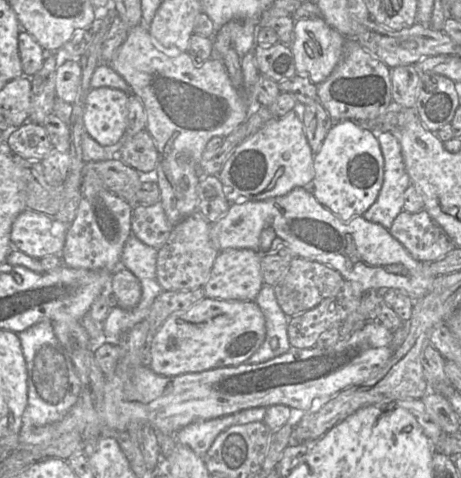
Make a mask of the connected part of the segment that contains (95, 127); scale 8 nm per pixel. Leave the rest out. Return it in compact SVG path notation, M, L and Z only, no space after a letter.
M91 89L84 108L86 132L103 147L119 147L124 139L128 117L128 96L121 90Z

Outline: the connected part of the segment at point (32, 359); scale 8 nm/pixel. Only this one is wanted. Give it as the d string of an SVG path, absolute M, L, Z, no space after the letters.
M42 320L17 334L27 367L28 400L22 426L42 427L62 420L76 404L82 384L71 359L57 339L52 322Z

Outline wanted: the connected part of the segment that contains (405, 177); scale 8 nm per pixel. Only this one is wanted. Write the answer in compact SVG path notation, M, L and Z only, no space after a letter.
M383 132L377 139L384 158L383 183L375 202L361 216L389 229L397 215L403 211L403 195L411 181L397 136Z

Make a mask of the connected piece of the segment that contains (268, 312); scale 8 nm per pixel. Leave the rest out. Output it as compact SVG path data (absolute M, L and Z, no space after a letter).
M263 285L255 298L266 322L266 337L259 349L245 362L258 364L283 355L292 349L288 340L288 324L292 316L287 316L279 306L274 288Z

